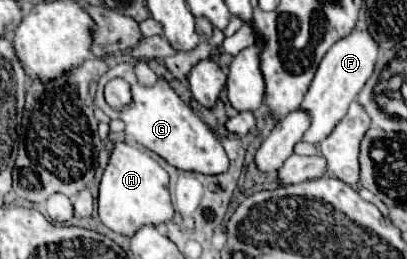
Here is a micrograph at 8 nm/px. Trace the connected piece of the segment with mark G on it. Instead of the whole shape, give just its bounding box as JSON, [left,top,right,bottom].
[95,64,229,174]

